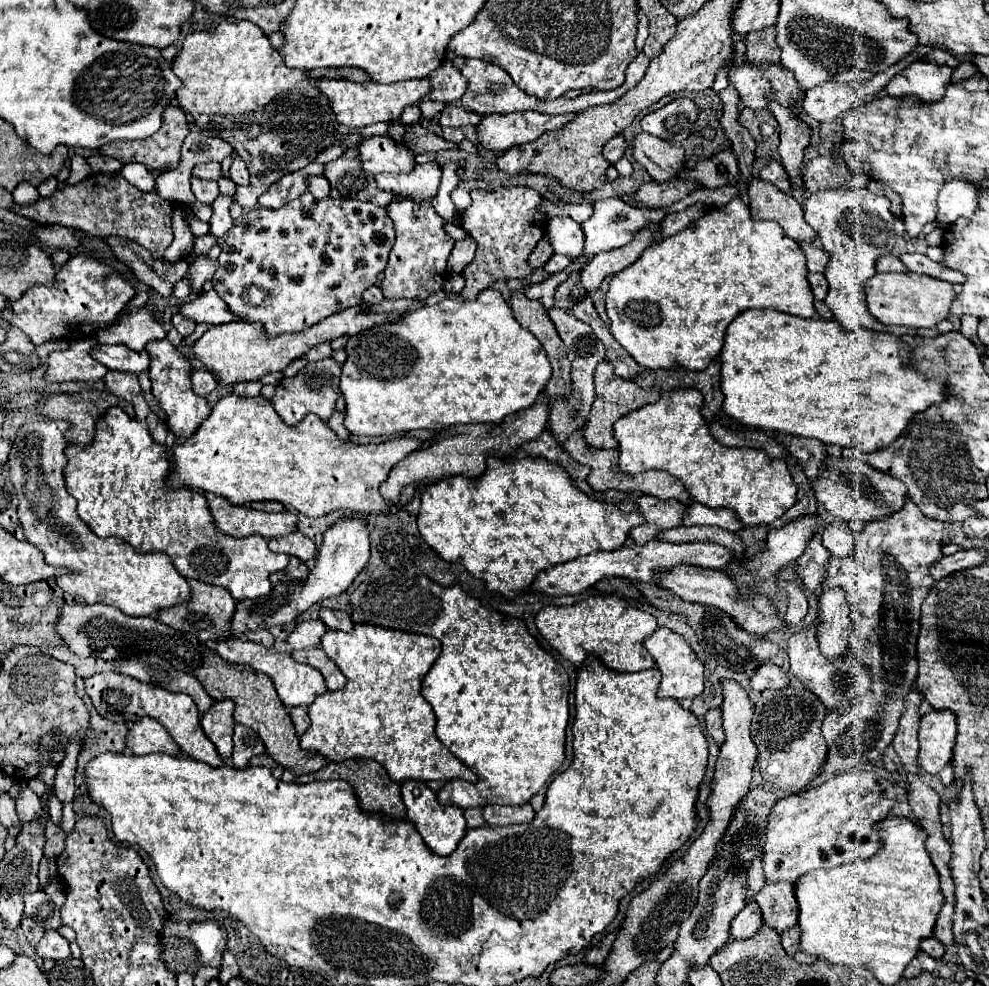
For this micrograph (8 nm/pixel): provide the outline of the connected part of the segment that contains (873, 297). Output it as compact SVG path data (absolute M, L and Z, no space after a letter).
M911 271L903 273L877 273L865 283L865 297L871 315L883 325L901 327L935 327L939 321L947 319L951 301L955 299L953 285L929 275L919 275Z

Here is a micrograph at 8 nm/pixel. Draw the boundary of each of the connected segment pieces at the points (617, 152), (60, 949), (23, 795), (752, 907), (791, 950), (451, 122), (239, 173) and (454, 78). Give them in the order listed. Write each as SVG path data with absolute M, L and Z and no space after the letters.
M617 135L617 137L613 137L613 139L603 147L603 157L605 157L611 165L615 165L615 163L625 155L625 149L627 149L627 145L625 145L623 135Z
M45 931L43 939L37 943L37 955L43 959L67 959L71 955L67 939L63 939L57 931Z
M19 781L19 785L21 785L21 791L19 791L17 799L15 799L15 803L17 803L17 815L19 815L19 819L23 823L27 823L27 821L33 821L41 813L41 801L31 791L31 787L27 785L27 781Z
M749 901L743 911L731 921L731 937L733 939L749 939L759 927L763 925L761 921L761 909L755 901Z
M791 927L783 937L781 937L781 941L783 941L783 949L797 961L797 963L813 963L815 959L813 957L805 957L805 953L799 949L799 929L797 927Z
M447 105L447 109L439 117L439 127L463 127L463 125L477 125L479 113L469 113L457 105Z
M233 157L233 165L231 165L231 179L237 185L247 185L249 183L249 171L245 161L241 161L239 157Z
M445 59L429 75L429 81L431 81L431 99L433 101L445 101L445 103L457 101L463 97L463 93L467 89L465 77L449 59Z

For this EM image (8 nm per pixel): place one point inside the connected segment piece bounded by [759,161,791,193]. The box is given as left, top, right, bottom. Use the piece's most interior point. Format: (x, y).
(775, 172)

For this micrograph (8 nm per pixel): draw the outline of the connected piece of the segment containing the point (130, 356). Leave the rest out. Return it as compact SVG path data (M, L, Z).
M97 345L91 349L91 357L113 371L141 373L149 367L147 351L131 351L125 345Z

